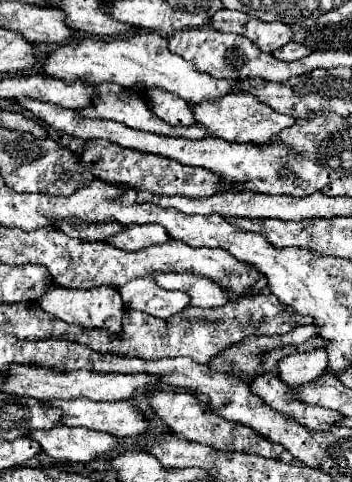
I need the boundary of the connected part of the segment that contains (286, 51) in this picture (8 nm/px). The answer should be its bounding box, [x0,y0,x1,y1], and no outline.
[273,41,313,61]

